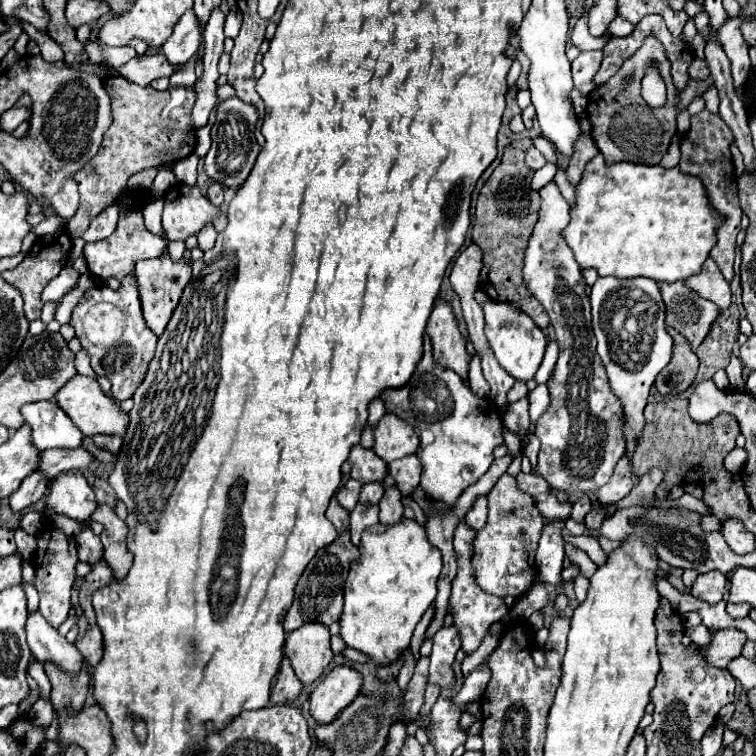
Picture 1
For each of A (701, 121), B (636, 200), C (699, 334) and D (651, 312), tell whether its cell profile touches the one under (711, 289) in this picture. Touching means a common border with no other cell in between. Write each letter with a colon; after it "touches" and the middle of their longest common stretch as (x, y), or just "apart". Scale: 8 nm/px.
A: touches (719, 269)
B: touches (699, 271)
C: touches (702, 296)
D: apart

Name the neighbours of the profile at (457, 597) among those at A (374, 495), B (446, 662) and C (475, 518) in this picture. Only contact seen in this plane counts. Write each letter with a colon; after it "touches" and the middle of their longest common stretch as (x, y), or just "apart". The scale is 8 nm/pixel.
A: apart
B: touches (459, 635)
C: touches (469, 527)

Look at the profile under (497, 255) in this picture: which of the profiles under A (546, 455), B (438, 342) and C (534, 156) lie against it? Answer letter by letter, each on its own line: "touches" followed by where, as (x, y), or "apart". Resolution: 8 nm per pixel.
A: touches (523, 262)
B: apart
C: touches (527, 163)

